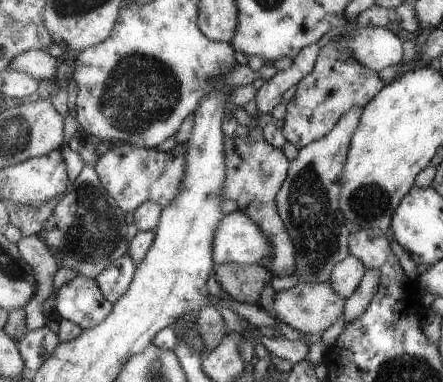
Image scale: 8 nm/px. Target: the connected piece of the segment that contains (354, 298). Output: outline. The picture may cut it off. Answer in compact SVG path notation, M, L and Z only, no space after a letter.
M364 269L357 288L345 300L343 315L345 324L351 323L364 313L369 301L373 298L378 285L378 270Z

